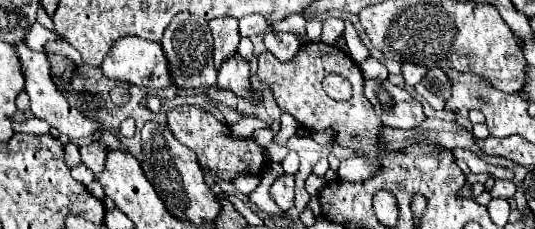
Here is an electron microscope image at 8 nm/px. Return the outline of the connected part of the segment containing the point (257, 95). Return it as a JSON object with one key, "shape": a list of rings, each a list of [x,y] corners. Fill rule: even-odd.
{"shape":[[[240,55],[230,57],[222,65],[222,69],[218,73],[216,87],[220,91],[232,91],[236,97],[242,97],[244,101],[248,101],[252,105],[262,103],[262,93],[260,93],[260,89],[254,89],[250,85],[250,67]]]}

